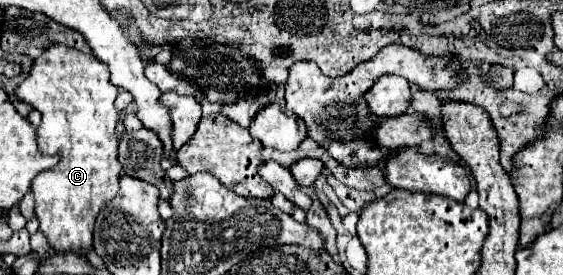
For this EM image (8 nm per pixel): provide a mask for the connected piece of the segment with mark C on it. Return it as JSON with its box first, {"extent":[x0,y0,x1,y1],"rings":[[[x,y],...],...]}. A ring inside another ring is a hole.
{"extent":[16,46,122,252],"rings":[[[50,46],[40,58],[34,60],[30,76],[18,86],[16,94],[20,100],[32,104],[40,114],[42,122],[36,130],[38,148],[42,154],[60,156],[60,162],[52,170],[44,170],[32,182],[32,194],[36,200],[36,218],[40,220],[40,230],[48,238],[48,244],[56,252],[78,252],[82,248],[92,248],[92,230],[100,208],[118,194],[118,180],[122,174],[122,164],[118,162],[118,136],[116,120],[118,112],[114,108],[118,88],[110,82],[106,66],[80,50],[70,50],[68,46]]]}

